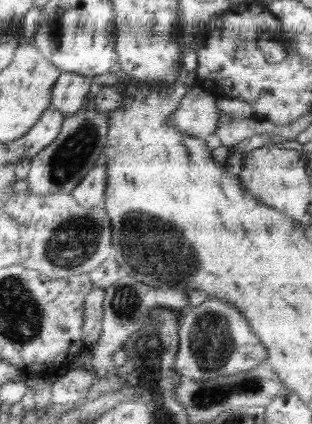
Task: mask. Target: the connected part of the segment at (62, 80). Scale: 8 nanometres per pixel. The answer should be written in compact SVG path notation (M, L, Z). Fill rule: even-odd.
M62 71L52 87L51 105L63 116L74 115L86 105L88 95L97 85L98 82L95 79Z

